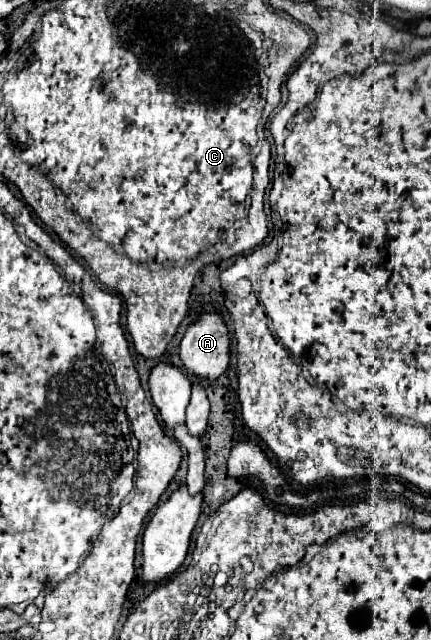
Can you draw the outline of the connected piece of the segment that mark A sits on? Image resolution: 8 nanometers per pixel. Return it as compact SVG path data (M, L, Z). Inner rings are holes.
M201 313L181 341L181 361L187 371L217 379L229 367L229 331L219 313Z

